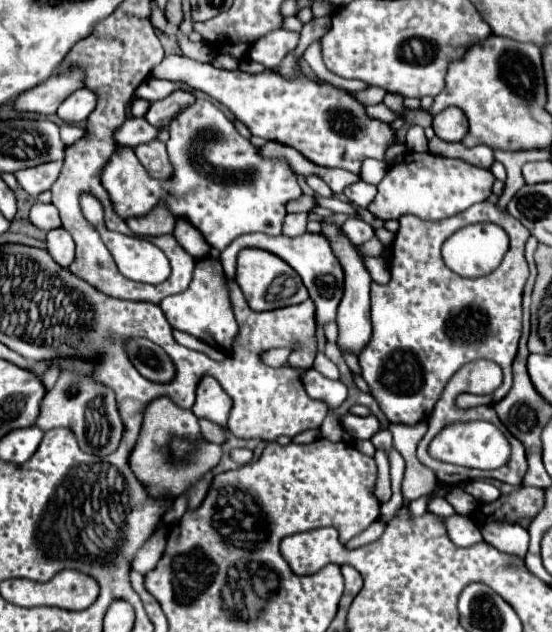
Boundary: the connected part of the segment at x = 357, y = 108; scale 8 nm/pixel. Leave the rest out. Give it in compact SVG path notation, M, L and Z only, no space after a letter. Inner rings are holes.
M165 55L165 59L153 67L151 77L181 81L191 89L207 93L211 99L225 105L235 119L243 121L253 135L297 147L297 151L321 167L337 167L359 173L363 159L383 159L385 149L395 143L395 131L387 123L369 119L365 115L365 107L345 89L337 89L329 83L313 83L303 77L299 69L297 73L297 79L287 81L271 69L261 75L251 75L239 69L217 69L211 63L199 63L187 59L185 55Z

